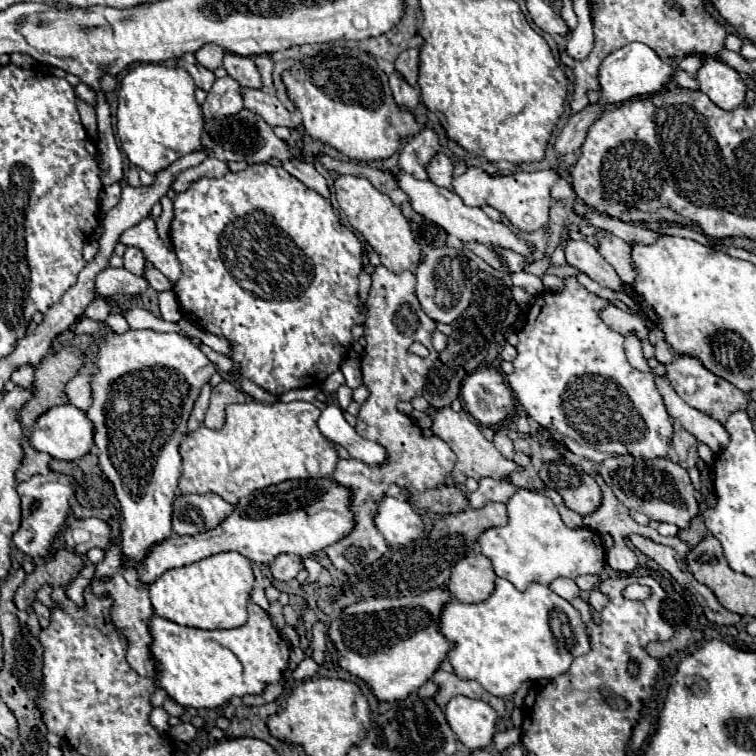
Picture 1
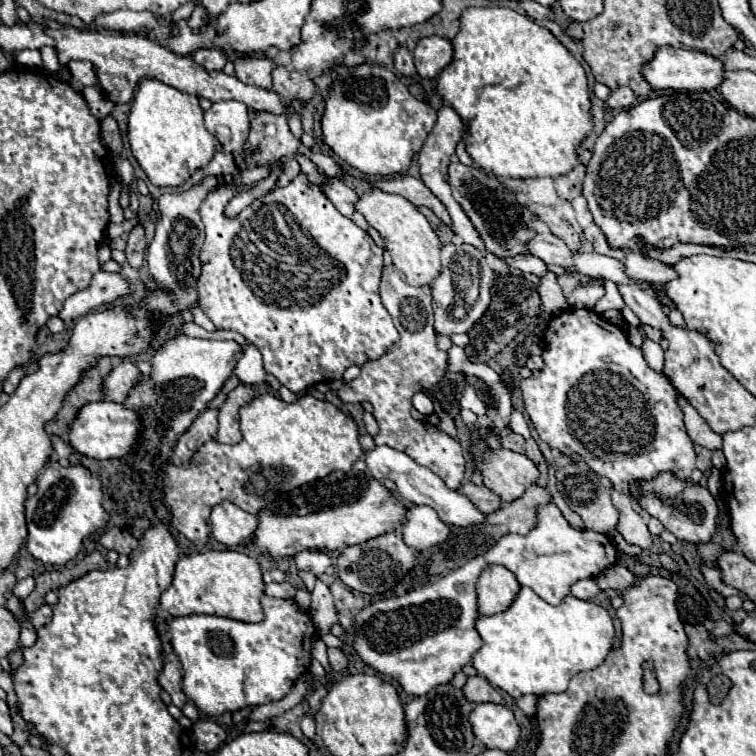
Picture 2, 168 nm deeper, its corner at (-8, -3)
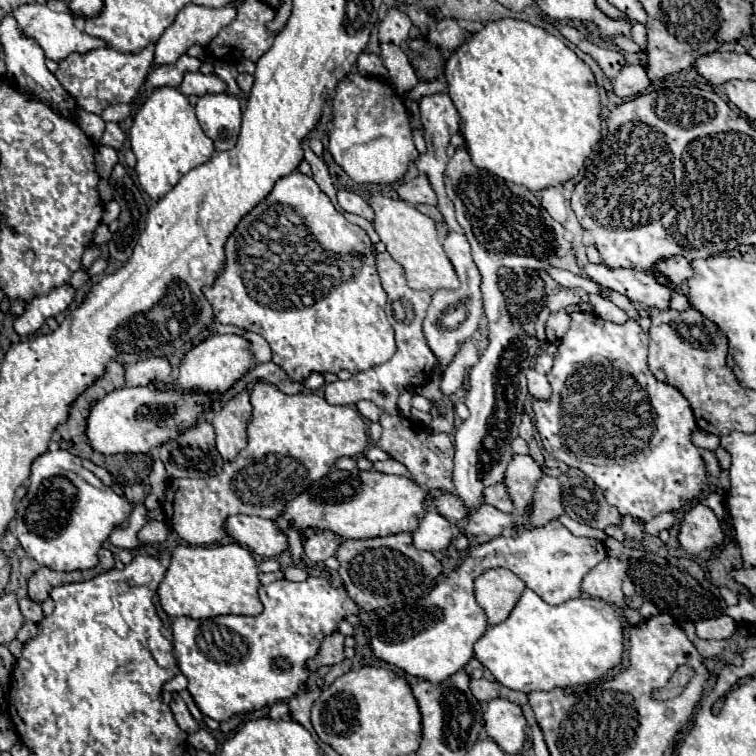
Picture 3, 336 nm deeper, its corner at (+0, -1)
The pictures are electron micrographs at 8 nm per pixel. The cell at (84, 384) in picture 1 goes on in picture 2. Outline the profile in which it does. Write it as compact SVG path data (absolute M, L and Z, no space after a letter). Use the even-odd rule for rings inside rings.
M129 359L117 363L113 367L113 371L105 377L105 383L103 383L103 393L105 393L105 399L109 401L117 401L117 403L123 403L129 395L129 391L139 383L141 379L141 371L137 369L137 365Z

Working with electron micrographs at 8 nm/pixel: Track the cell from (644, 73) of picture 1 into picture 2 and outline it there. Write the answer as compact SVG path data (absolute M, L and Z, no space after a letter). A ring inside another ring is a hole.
M661 47L657 55L645 65L643 77L653 89L691 89L691 91L713 91L723 83L723 61L715 59L701 51L687 51L687 49L673 49Z

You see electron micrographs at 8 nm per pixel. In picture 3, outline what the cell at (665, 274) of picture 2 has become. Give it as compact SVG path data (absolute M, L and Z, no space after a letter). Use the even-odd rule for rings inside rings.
M669 257L669 259L661 259L653 265L653 271L665 275L673 285L681 287L693 273L689 269L689 261L685 257Z

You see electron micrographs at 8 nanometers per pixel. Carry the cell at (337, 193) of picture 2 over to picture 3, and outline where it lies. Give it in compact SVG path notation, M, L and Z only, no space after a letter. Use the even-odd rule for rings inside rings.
M339 189L339 205L349 211L349 213L355 213L355 215L361 215L365 217L367 221L373 221L373 211L369 209L369 205L353 191L347 191L347 189Z

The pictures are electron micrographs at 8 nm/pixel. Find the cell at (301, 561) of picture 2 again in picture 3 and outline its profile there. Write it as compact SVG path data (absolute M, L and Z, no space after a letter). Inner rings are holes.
M317 531L313 533L311 537L307 537L305 545L303 545L303 551L305 551L305 557L313 563L321 563L329 557L335 555L337 551L337 545L339 545L339 539L335 543L335 535L329 533L329 531Z

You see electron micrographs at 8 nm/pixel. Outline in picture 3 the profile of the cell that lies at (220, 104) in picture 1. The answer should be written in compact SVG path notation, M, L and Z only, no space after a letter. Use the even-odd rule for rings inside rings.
M203 95L195 113L201 129L215 143L215 151L233 149L241 129L241 103L235 95Z

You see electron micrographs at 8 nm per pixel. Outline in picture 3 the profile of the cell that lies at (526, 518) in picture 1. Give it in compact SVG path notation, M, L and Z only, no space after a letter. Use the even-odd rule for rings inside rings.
M557 519L549 521L543 527L531 529L531 531L519 531L517 537L505 537L505 535L493 537L489 543L471 549L469 555L445 577L445 581L439 581L429 591L429 595L419 599L415 605L407 605L403 609L395 609L395 611L389 611L389 613L375 615L371 619L371 623L367 625L367 629L369 629L369 647L371 647L371 651L373 651L373 655L377 659L399 667L407 675L417 677L417 679L425 679L429 683L441 683L441 681L445 681L445 677L451 677L453 673L463 669L463 665L473 657L473 643L487 629L485 613L479 611L479 605L477 605L477 601L473 597L473 581L475 581L475 577L479 573L483 573L485 569L493 569L493 567L505 567L509 571L515 571L515 575L519 579L533 579L533 591L545 603L561 605L561 603L581 595L581 589L579 589L581 579L589 573L589 569L593 569L605 557L607 557L607 549L605 549L605 545L601 541L575 537Z

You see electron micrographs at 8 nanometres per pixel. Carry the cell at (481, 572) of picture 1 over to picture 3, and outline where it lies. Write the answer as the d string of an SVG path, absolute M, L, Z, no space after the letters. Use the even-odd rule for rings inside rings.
M487 569L475 579L475 599L487 615L489 625L505 621L521 597L525 585L509 569Z

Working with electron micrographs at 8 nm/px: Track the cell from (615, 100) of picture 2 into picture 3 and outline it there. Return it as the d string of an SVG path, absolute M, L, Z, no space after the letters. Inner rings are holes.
M631 63L621 69L617 79L613 81L613 93L621 99L639 95L649 87L649 79L645 77L645 67L641 63Z

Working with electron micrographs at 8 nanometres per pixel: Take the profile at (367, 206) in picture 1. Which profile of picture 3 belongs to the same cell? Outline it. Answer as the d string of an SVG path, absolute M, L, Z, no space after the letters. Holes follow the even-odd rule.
M373 195L367 203L375 211L373 227L377 235L387 245L387 253L401 265L411 289L427 289L431 293L437 289L457 289L457 275L441 247L431 217L419 213L413 205L401 199L391 199L385 195Z

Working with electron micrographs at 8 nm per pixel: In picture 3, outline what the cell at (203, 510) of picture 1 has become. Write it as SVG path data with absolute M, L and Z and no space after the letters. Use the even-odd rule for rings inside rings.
M231 515L225 519L225 531L239 545L261 557L277 557L287 549L287 535L271 519Z

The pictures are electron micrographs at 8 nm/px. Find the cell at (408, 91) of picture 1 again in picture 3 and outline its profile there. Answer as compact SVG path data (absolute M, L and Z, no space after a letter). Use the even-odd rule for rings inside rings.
M391 9L387 17L379 25L379 43L393 43L393 45L405 45L409 41L411 21L407 15L403 15L397 9Z

